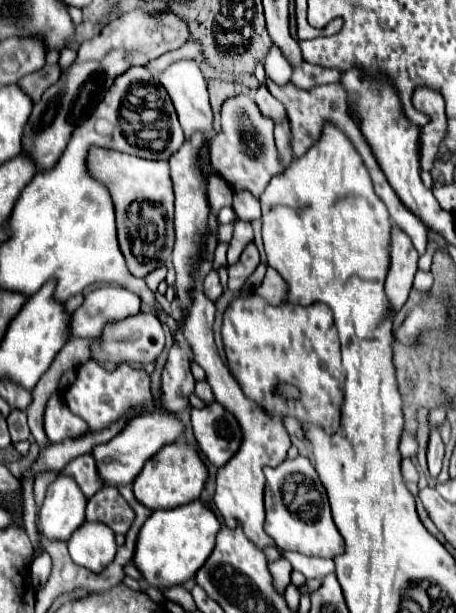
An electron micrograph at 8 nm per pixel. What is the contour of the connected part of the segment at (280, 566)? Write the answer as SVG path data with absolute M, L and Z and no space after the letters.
M280 557L278 561L272 561L268 563L268 569L272 573L272 581L276 585L276 591L278 593L284 593L284 589L290 585L290 573L292 573L292 565Z

